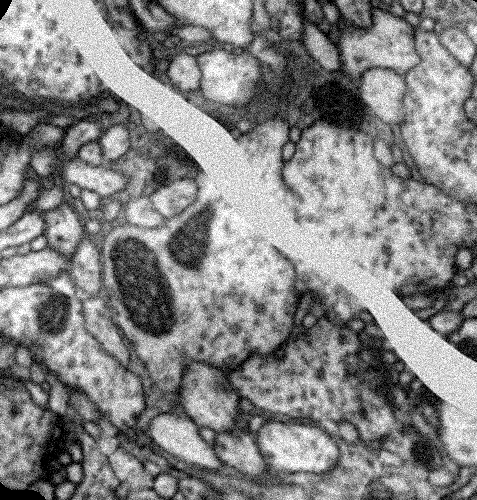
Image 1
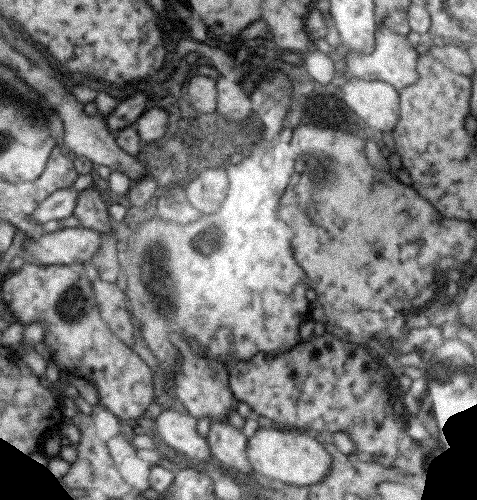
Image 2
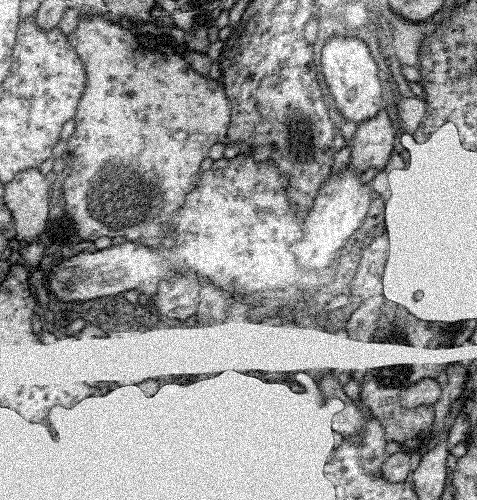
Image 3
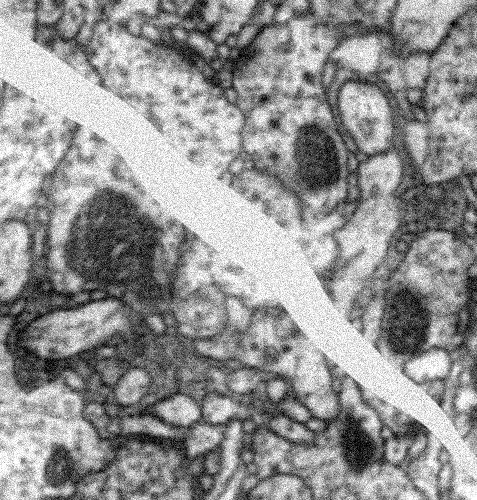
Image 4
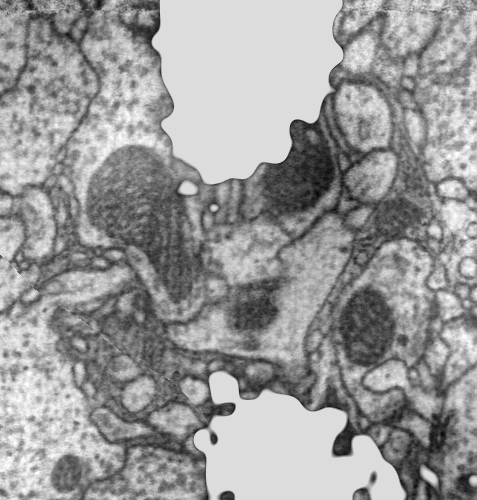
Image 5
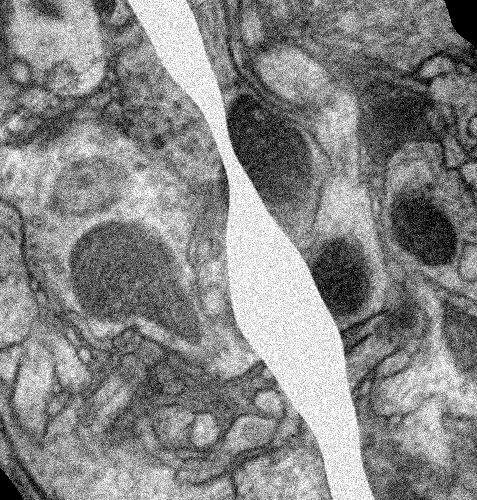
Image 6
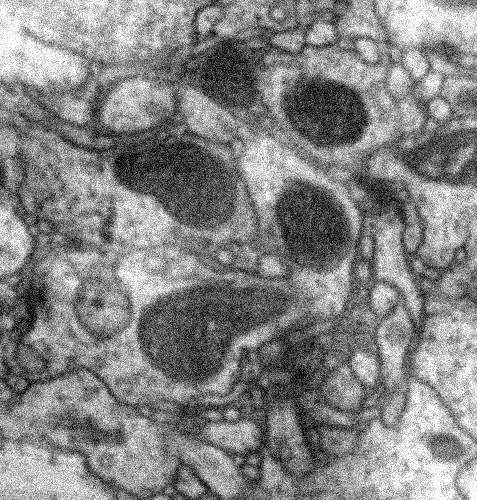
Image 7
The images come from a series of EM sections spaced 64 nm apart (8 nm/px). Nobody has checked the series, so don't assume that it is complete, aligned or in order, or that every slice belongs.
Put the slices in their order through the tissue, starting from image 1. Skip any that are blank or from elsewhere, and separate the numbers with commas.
1, 2, 3, 4, 5, 6, 7

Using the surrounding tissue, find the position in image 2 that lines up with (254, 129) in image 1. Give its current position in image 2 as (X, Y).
(259, 159)

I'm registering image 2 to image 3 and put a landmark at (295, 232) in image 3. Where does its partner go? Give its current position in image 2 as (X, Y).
(204, 326)

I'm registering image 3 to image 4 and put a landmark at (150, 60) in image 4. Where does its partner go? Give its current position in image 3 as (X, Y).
(141, 53)

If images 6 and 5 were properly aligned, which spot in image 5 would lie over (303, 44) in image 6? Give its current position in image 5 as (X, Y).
(393, 105)

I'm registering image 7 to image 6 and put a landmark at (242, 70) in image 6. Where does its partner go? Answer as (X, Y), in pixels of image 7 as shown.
(97, 144)

